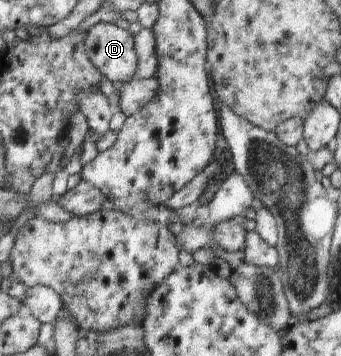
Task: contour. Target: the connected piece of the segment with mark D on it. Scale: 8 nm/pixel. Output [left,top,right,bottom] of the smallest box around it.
[88,23,140,83]

